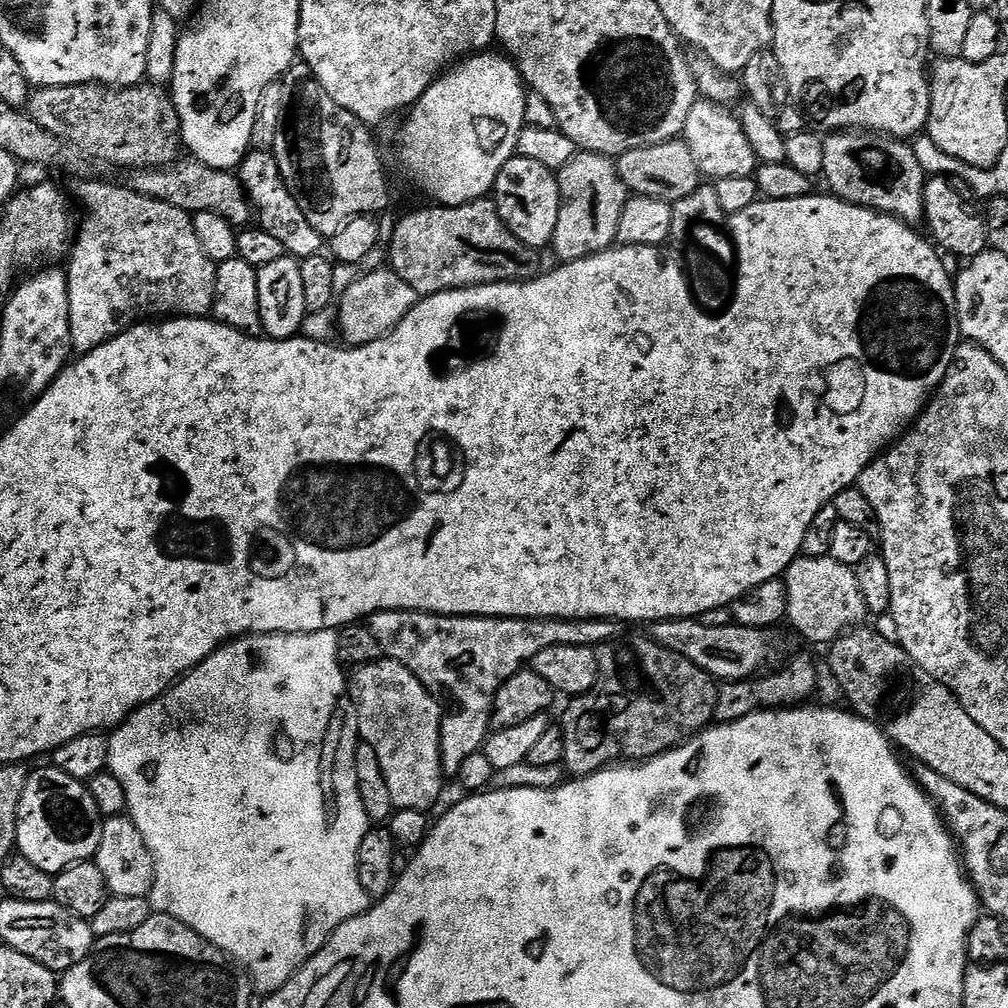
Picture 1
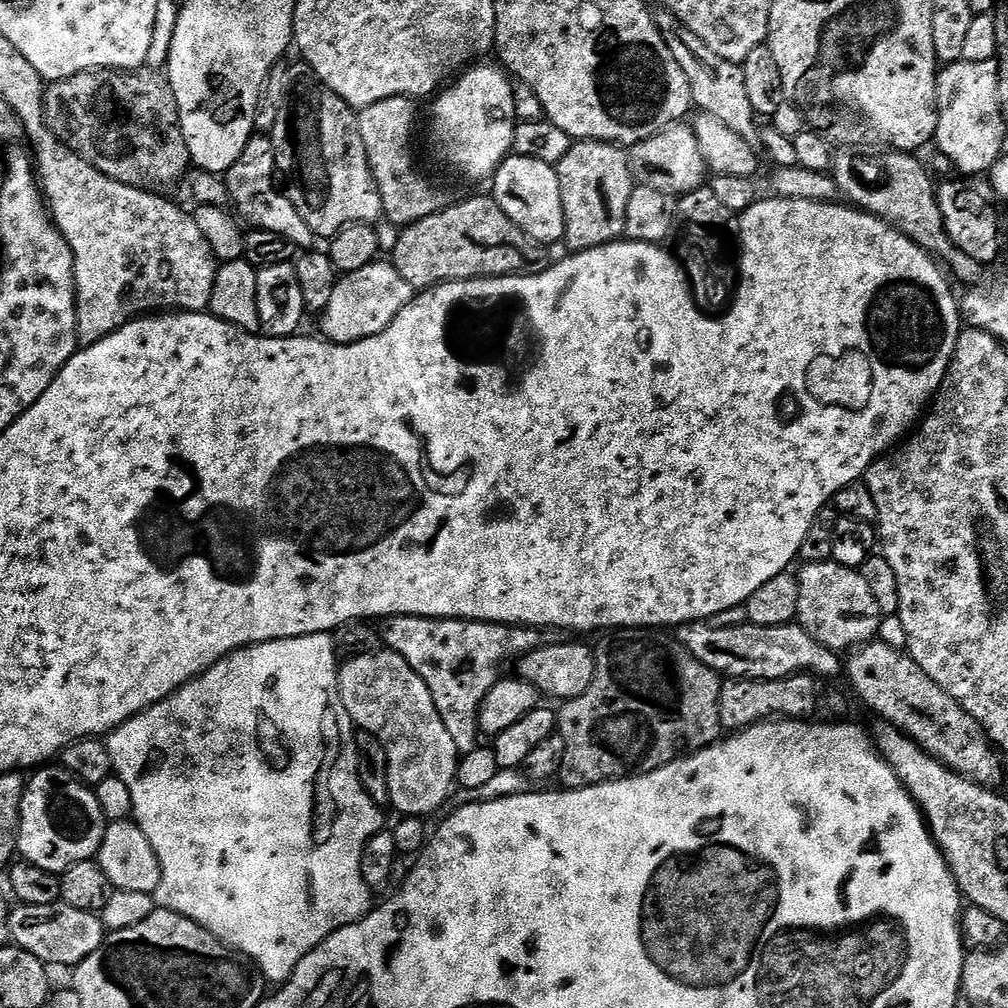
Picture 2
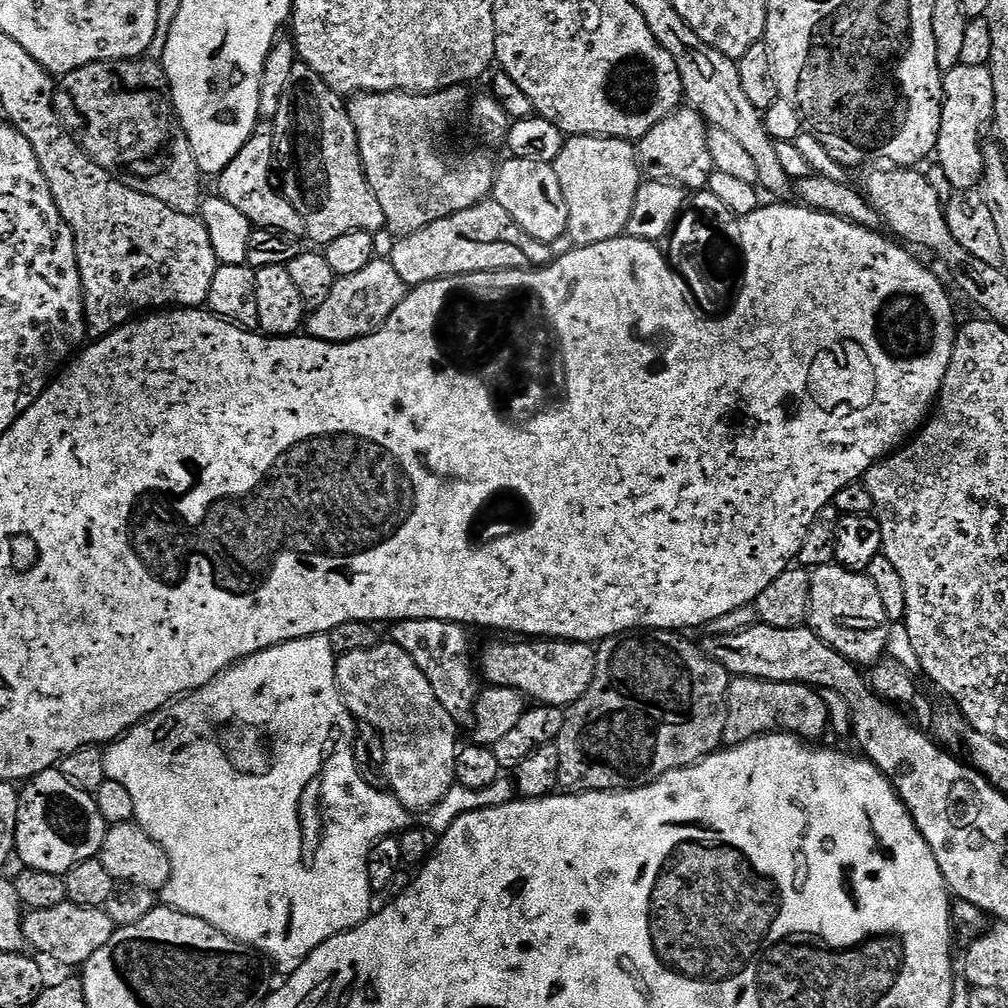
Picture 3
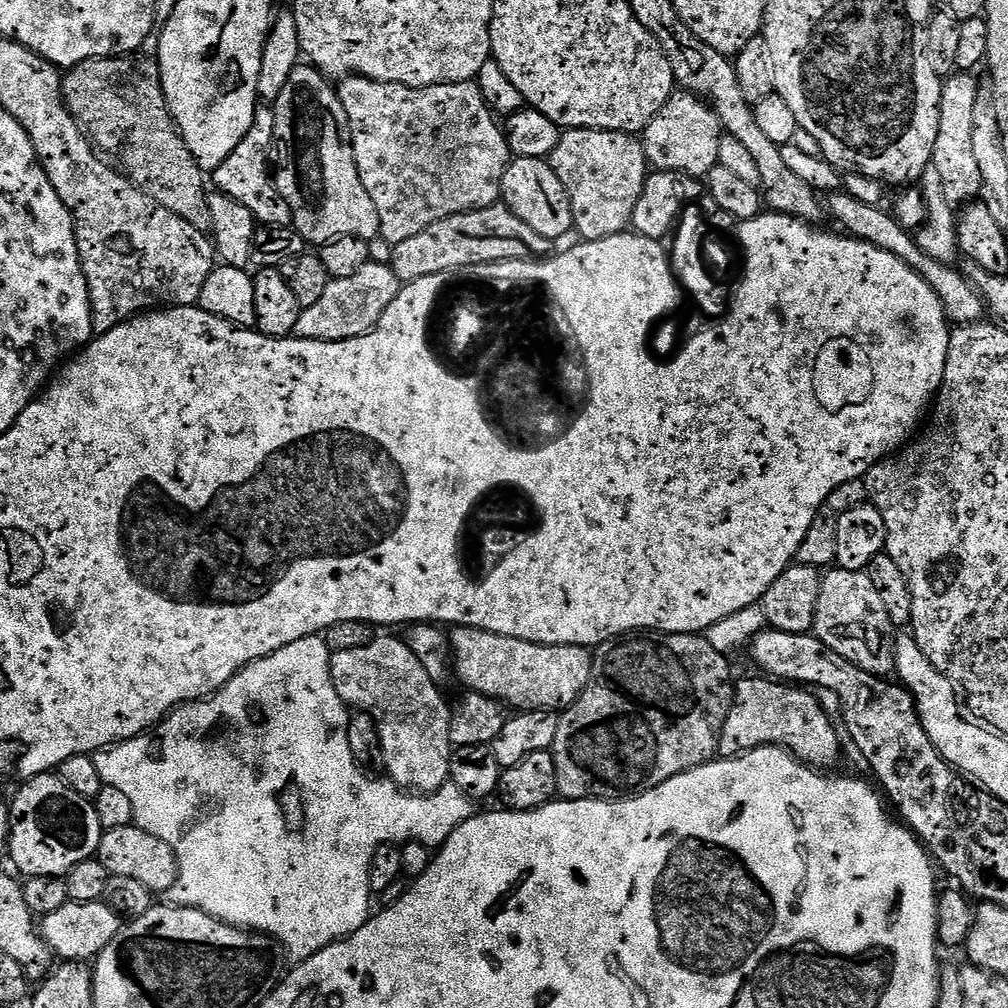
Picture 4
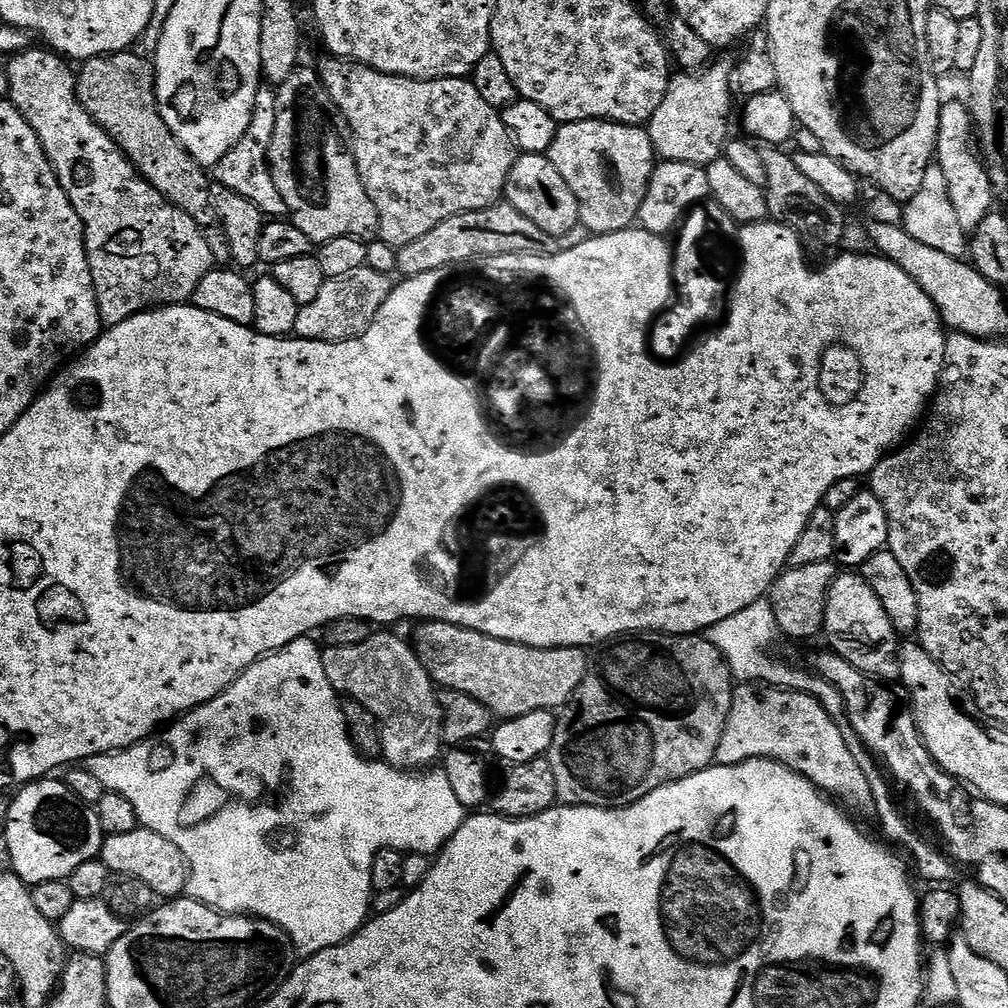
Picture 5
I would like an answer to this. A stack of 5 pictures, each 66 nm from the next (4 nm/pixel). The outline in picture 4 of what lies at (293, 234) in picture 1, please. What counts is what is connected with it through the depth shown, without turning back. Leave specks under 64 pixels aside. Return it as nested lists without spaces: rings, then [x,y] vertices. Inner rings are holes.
[[[268,106],[257,107],[254,122],[250,126],[246,138],[242,138],[242,142],[238,142],[238,146],[234,146],[230,158],[226,158],[226,162],[222,162],[222,166],[218,166],[214,170],[215,187],[230,198],[234,198],[234,202],[242,202],[242,206],[246,206],[246,210],[250,210],[250,214],[254,214],[256,223],[260,226],[266,224],[289,226],[292,224],[290,206],[286,206],[286,198],[282,198],[282,194],[276,189],[273,169],[271,167],[268,169],[268,156],[270,160],[276,142],[275,125],[275,111]]]

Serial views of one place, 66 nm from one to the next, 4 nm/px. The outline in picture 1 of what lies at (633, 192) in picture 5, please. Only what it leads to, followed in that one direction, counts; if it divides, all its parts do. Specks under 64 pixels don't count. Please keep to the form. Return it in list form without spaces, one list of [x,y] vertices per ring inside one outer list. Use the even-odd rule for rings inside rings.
[[[581,151],[568,165],[559,169],[558,179],[560,213],[550,245],[550,252],[557,256],[557,261],[581,260],[613,247],[624,204],[630,199],[628,189],[616,173],[615,163],[597,152]]]

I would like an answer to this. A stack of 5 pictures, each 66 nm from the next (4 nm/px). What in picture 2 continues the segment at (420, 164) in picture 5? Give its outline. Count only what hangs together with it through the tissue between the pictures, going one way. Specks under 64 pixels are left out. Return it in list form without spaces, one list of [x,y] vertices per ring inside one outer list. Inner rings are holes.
[[[396,96],[358,112],[362,146],[366,146],[368,165],[382,198],[383,219],[399,226],[422,222],[422,218],[430,218],[446,207],[443,190],[435,188],[412,161],[412,135],[416,132],[416,108],[412,104],[409,97]]]

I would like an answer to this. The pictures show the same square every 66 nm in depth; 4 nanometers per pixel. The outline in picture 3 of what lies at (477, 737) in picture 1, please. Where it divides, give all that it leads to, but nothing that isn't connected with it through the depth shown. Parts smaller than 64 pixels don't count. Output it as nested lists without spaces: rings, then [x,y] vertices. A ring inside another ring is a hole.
[[[397,620],[391,628],[391,643],[397,644],[399,648],[406,650],[406,654],[410,654],[410,658],[414,658],[414,666],[418,666],[422,674],[426,674],[426,682],[430,682],[434,698],[442,702],[442,710],[446,710],[453,721],[467,721],[472,715],[476,697],[482,691],[482,684],[474,667],[469,629],[462,624],[451,624],[449,620]]]

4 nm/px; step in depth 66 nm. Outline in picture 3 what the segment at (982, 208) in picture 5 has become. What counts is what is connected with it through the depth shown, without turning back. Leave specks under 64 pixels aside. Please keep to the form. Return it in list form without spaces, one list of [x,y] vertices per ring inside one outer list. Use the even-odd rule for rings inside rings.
[[[966,66],[943,73],[944,109],[942,126],[934,153],[953,190],[972,190],[983,178],[983,150],[986,129],[992,123],[994,110],[994,82],[990,82],[990,70],[987,66]]]

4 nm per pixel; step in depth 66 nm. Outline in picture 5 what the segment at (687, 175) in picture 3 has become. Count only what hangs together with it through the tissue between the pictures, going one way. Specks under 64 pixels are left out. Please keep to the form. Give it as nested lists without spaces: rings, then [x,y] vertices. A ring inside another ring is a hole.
[[[719,58],[713,59],[711,63],[707,66],[693,71],[689,74],[687,71],[680,70],[669,79],[668,81],[668,89],[666,90],[666,98],[662,98],[662,106],[658,106],[658,110],[654,110],[654,114],[650,117],[647,122],[647,130],[650,134],[650,142],[654,146],[654,150],[656,151],[657,157],[660,160],[669,160],[670,162],[690,162],[691,164],[702,164],[702,165],[710,165],[713,164],[714,161],[721,159],[725,155],[726,145],[730,139],[730,133],[728,133],[728,119],[732,116],[732,100],[734,101],[734,89],[732,87],[732,74],[734,71],[733,61],[728,60],[719,60]]]

